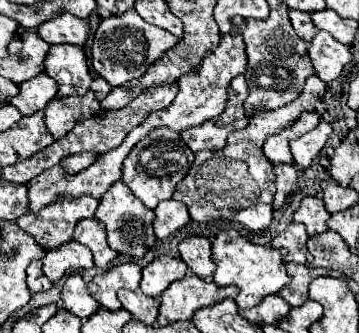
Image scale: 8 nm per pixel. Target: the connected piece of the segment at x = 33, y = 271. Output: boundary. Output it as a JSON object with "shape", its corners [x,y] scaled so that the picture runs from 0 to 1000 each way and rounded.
{"shape":[[[86,784],[86,796],[75,802],[75,856],[81,856],[86,880],[136,874],[148,862],[148,850],[125,832],[125,820],[114,808],[114,784]]]}

